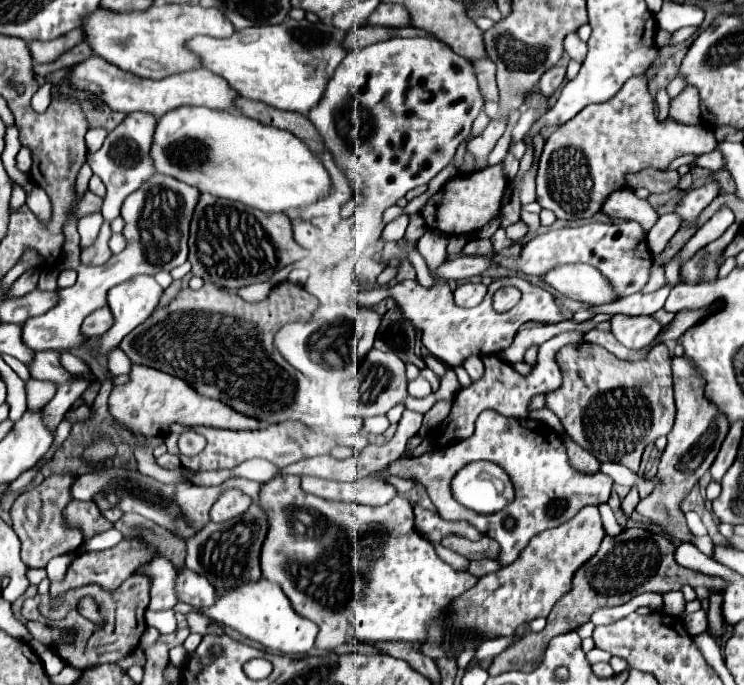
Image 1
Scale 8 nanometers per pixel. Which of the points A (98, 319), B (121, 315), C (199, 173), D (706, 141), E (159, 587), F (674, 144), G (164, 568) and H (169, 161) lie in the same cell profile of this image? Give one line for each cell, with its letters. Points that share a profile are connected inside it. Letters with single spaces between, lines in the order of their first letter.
A
B
C H
D F
E G

